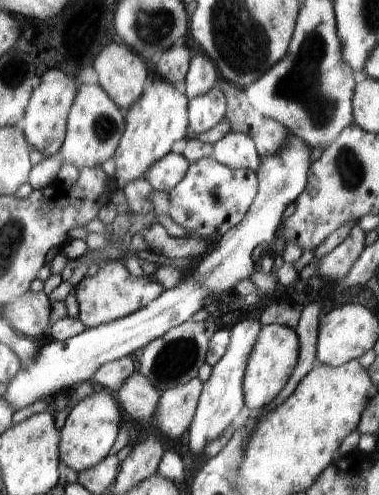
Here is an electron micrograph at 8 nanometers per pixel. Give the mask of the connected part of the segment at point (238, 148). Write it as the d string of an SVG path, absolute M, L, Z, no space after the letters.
M227 132L214 143L211 158L235 170L253 170L256 175L260 166L260 155L253 140L239 132Z

